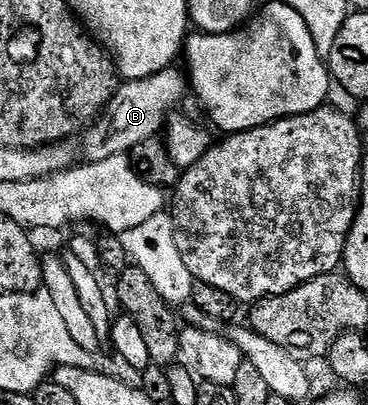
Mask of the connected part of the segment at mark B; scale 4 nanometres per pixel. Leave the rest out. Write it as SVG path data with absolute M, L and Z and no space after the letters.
M169 68L158 72L149 78L133 78L117 85L116 95L108 101L103 114L79 135L81 159L84 162L97 162L98 160L110 160L110 156L128 154L136 145L142 144L144 140L157 137L165 129L170 115L177 109L176 106L186 94L186 74L183 69Z

